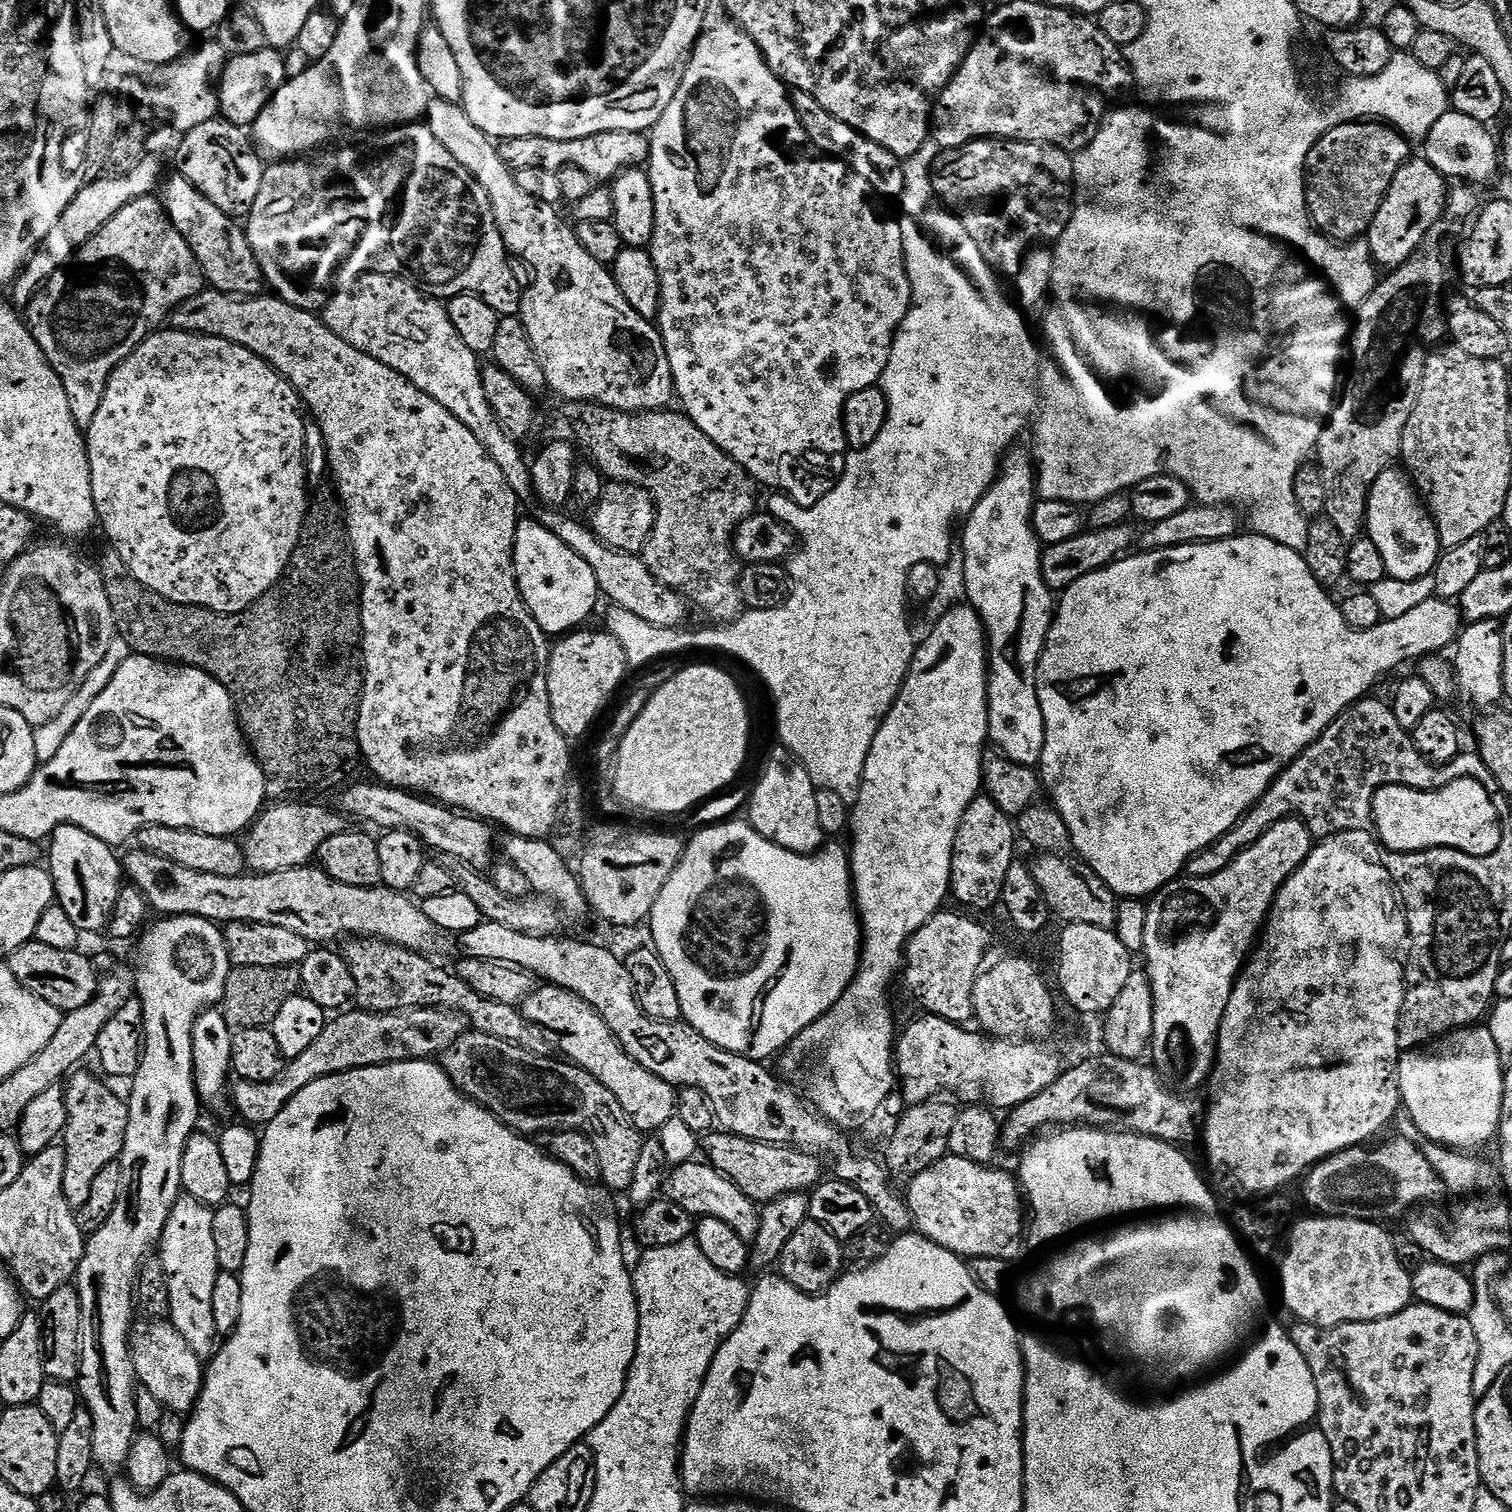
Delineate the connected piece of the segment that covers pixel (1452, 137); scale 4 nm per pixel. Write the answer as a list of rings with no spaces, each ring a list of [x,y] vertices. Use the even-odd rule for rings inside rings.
[[[1450,110],[1434,122],[1434,130],[1422,142],[1423,159],[1434,166],[1434,170],[1441,172],[1445,178],[1451,178],[1456,182],[1471,182],[1480,186],[1483,180],[1488,180],[1497,171],[1501,171],[1501,149],[1498,140],[1492,137],[1491,127],[1466,114]],[[1473,180],[1473,181],[1472,181]]]

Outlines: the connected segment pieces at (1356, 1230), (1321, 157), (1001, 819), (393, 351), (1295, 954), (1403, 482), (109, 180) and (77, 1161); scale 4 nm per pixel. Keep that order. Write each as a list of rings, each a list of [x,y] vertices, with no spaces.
[[[1313,1215],[1312,1220],[1297,1219],[1292,1225],[1286,1241],[1286,1251],[1283,1253],[1284,1265],[1280,1268],[1280,1288],[1284,1291],[1284,1304],[1297,1317],[1297,1321],[1305,1324],[1313,1324],[1315,1328],[1338,1328],[1344,1324],[1362,1324],[1390,1318],[1403,1311],[1409,1304],[1413,1303],[1413,1273],[1405,1268],[1404,1263],[1396,1253],[1396,1240],[1387,1232],[1387,1227],[1370,1220],[1347,1220],[1346,1218],[1334,1218],[1333,1216]]]
[[[1371,118],[1351,124],[1333,123],[1331,130],[1318,138],[1310,150],[1304,173],[1308,215],[1316,231],[1337,242],[1361,239],[1374,222],[1374,214],[1378,214],[1394,174],[1410,158],[1408,148],[1409,141],[1391,124]]]
[[[981,794],[966,806],[958,834],[954,838],[954,850],[950,862],[951,899],[965,904],[968,908],[977,908],[984,912],[987,908],[999,905],[1002,901],[1002,890],[1006,886],[1006,873],[1010,871],[1012,861],[1017,859],[1018,828],[1013,817],[1007,816],[987,796]]]
[[[369,274],[361,276],[355,284],[337,291],[322,310],[322,319],[330,330],[334,330],[334,334],[338,334],[338,338],[342,338],[342,342],[350,342],[350,346],[362,350],[362,354],[370,354],[370,358],[378,358],[378,362],[390,366],[390,370],[398,370],[398,374],[418,386],[418,390],[430,394],[430,398],[446,406],[446,410],[450,410],[450,414],[454,414],[454,418],[458,418],[458,422],[465,424],[478,438],[478,442],[482,442],[490,458],[498,462],[502,474],[506,474],[506,482],[510,482],[510,490],[514,490],[517,501],[533,499],[529,457],[524,457],[523,450],[516,445],[519,443],[500,425],[484,389],[484,373],[482,364],[476,361],[479,360],[477,353],[472,352],[470,346],[462,342],[462,338],[458,338],[458,330],[454,330],[454,322],[450,322],[448,309],[441,301],[435,296],[427,296],[415,284],[399,276]]]
[[[1324,838],[1324,839],[1321,839],[1321,840],[1320,840],[1320,841],[1319,841],[1319,843],[1317,843],[1317,844],[1316,844],[1316,845],[1315,845],[1315,847],[1313,847],[1313,850],[1312,850],[1312,852],[1311,852],[1311,854],[1310,854],[1310,855],[1309,855],[1309,856],[1308,856],[1308,857],[1307,857],[1307,858],[1306,858],[1306,862],[1302,862],[1302,866],[1298,866],[1298,870],[1297,870],[1297,871],[1296,871],[1296,873],[1294,873],[1294,875],[1293,875],[1293,876],[1291,876],[1291,877],[1290,877],[1290,878],[1289,878],[1289,880],[1288,880],[1288,881],[1286,881],[1286,883],[1284,883],[1284,884],[1283,884],[1283,885],[1282,885],[1282,887],[1280,887],[1280,893],[1279,893],[1279,894],[1278,894],[1278,895],[1276,895],[1276,900],[1275,900],[1275,902],[1273,902],[1273,904],[1272,904],[1272,908],[1271,908],[1271,909],[1270,909],[1270,911],[1269,911],[1269,912],[1268,912],[1268,919],[1267,919],[1267,921],[1266,921],[1266,923],[1265,923],[1265,925],[1264,925],[1264,927],[1263,927],[1263,929],[1262,929],[1262,935],[1261,935],[1261,936],[1260,936],[1260,937],[1259,937],[1259,940],[1258,940],[1258,950],[1256,950],[1256,951],[1253,951],[1253,952],[1252,952],[1252,953],[1251,953],[1251,956],[1250,956],[1250,959],[1249,959],[1249,960],[1248,960],[1248,961],[1247,961],[1247,963],[1245,963],[1245,966],[1244,966],[1244,970],[1243,970],[1243,973],[1242,973],[1242,975],[1241,975],[1241,977],[1240,977],[1240,979],[1239,979],[1239,980],[1237,980],[1237,982],[1236,982],[1236,989],[1235,989],[1235,990],[1234,990],[1234,991],[1233,991],[1233,992],[1232,992],[1232,993],[1231,993],[1231,994],[1230,994],[1230,1002],[1226,1002],[1226,1014],[1225,1014],[1225,1015],[1224,1015],[1224,1017],[1223,1017],[1223,1018],[1222,1018],[1222,1022],[1221,1022],[1221,1023],[1220,1023],[1220,1037],[1219,1037],[1219,1038],[1218,1038],[1218,1042],[1217,1042],[1217,1043],[1216,1043],[1216,1066],[1215,1066],[1215,1068],[1213,1068],[1213,1069],[1212,1069],[1212,1075],[1211,1075],[1211,1077],[1210,1077],[1210,1088],[1213,1088],[1213,1092],[1212,1092],[1212,1104],[1211,1104],[1211,1100],[1210,1100],[1210,1103],[1209,1103],[1209,1104],[1208,1104],[1208,1105],[1207,1105],[1207,1108],[1206,1108],[1206,1121],[1205,1121],[1205,1124],[1204,1124],[1204,1126],[1203,1126],[1203,1129],[1202,1129],[1202,1145],[1203,1145],[1203,1144],[1204,1144],[1204,1148],[1205,1148],[1205,1150],[1206,1150],[1206,1151],[1208,1151],[1208,1164],[1209,1164],[1209,1166],[1210,1166],[1210,1167],[1212,1167],[1212,1168],[1213,1168],[1213,1170],[1214,1170],[1214,1171],[1216,1171],[1216,1172],[1217,1172],[1217,1174],[1218,1174],[1218,1175],[1220,1175],[1220,1176],[1225,1176],[1225,1178],[1226,1178],[1226,1179],[1228,1179],[1228,1180],[1229,1180],[1229,1182],[1230,1182],[1230,1183],[1232,1183],[1232,1184],[1237,1184],[1237,1186],[1238,1186],[1238,1187],[1240,1187],[1240,1188],[1241,1188],[1241,1190],[1242,1190],[1242,1191],[1244,1191],[1244,1192],[1249,1192],[1249,1194],[1250,1194],[1250,1195],[1252,1195],[1252,1196],[1249,1196],[1249,1197],[1252,1197],[1252,1198],[1256,1198],[1256,1197],[1259,1197],[1259,1196],[1260,1196],[1260,1195],[1261,1195],[1261,1194],[1276,1194],[1276,1193],[1279,1193],[1279,1192],[1280,1192],[1280,1191],[1281,1191],[1281,1189],[1283,1189],[1283,1188],[1280,1188],[1280,1187],[1282,1187],[1282,1186],[1283,1186],[1283,1184],[1288,1184],[1288,1183],[1290,1183],[1290,1182],[1291,1182],[1291,1180],[1296,1180],[1296,1179],[1297,1179],[1297,1180],[1296,1180],[1296,1181],[1299,1181],[1299,1180],[1300,1180],[1300,1179],[1301,1179],[1301,1177],[1303,1177],[1303,1176],[1304,1176],[1304,1175],[1305,1175],[1305,1173],[1307,1173],[1307,1172],[1308,1172],[1308,1171],[1309,1171],[1309,1170],[1311,1170],[1311,1169],[1312,1169],[1312,1167],[1313,1167],[1313,1166],[1315,1166],[1315,1165],[1316,1165],[1316,1164],[1318,1164],[1318,1163],[1320,1163],[1320,1161],[1321,1161],[1321,1160],[1324,1160],[1324,1159],[1326,1159],[1326,1157],[1327,1157],[1327,1156],[1333,1156],[1333,1155],[1334,1155],[1334,1154],[1338,1154],[1338,1153],[1339,1153],[1339,1152],[1341,1152],[1341,1151],[1342,1151],[1342,1150],[1346,1150],[1346,1149],[1347,1149],[1347,1148],[1355,1148],[1355,1147],[1357,1147],[1357,1146],[1364,1146],[1364,1145],[1367,1145],[1367,1144],[1368,1144],[1368,1143],[1369,1143],[1369,1141],[1371,1141],[1371,1140],[1368,1140],[1368,1139],[1370,1139],[1370,1138],[1371,1138],[1371,1136],[1376,1136],[1376,1135],[1378,1135],[1378,1134],[1379,1134],[1379,1132],[1380,1132],[1380,1131],[1382,1131],[1382,1130],[1383,1130],[1383,1128],[1384,1128],[1384,1127],[1386,1127],[1386,1126],[1387,1126],[1387,1124],[1388,1124],[1388,1127],[1389,1127],[1389,1125],[1391,1125],[1391,1124],[1392,1124],[1392,1123],[1393,1123],[1393,1121],[1395,1121],[1395,1119],[1396,1119],[1396,1117],[1397,1117],[1397,1115],[1398,1115],[1398,1113],[1399,1113],[1399,1112],[1400,1112],[1400,1111],[1401,1111],[1401,1108],[1402,1108],[1402,1097],[1401,1097],[1401,1095],[1400,1095],[1400,1058],[1401,1058],[1401,1055],[1402,1055],[1402,1049],[1401,1049],[1401,1047],[1400,1047],[1400,1011],[1401,1011],[1401,1010],[1402,1010],[1402,1009],[1404,1009],[1404,994],[1405,994],[1405,991],[1406,991],[1406,968],[1405,968],[1405,965],[1404,965],[1404,964],[1403,964],[1403,963],[1402,963],[1402,956],[1401,956],[1401,960],[1400,960],[1400,956],[1399,956],[1399,952],[1400,952],[1400,947],[1402,947],[1402,946],[1403,946],[1403,944],[1404,944],[1404,947],[1405,947],[1405,944],[1406,944],[1406,941],[1407,941],[1407,940],[1408,940],[1408,918],[1407,918],[1407,916],[1405,916],[1405,914],[1404,914],[1404,909],[1403,909],[1403,907],[1402,907],[1402,905],[1401,905],[1401,903],[1400,903],[1400,898],[1399,898],[1399,895],[1398,895],[1398,893],[1397,893],[1397,891],[1396,891],[1396,889],[1395,889],[1395,887],[1394,887],[1394,885],[1393,885],[1393,883],[1392,883],[1392,873],[1391,873],[1391,872],[1389,872],[1389,871],[1388,871],[1388,869],[1387,869],[1387,867],[1385,867],[1385,865],[1384,865],[1384,864],[1383,864],[1383,863],[1380,863],[1380,862],[1377,862],[1377,864],[1375,864],[1375,862],[1374,862],[1374,861],[1372,861],[1372,860],[1367,860],[1367,858],[1366,858],[1366,857],[1364,857],[1364,856],[1359,856],[1359,854],[1358,854],[1358,853],[1356,853],[1356,852],[1355,852],[1355,850],[1354,850],[1354,849],[1352,849],[1352,848],[1347,848],[1347,846],[1346,846],[1346,845],[1344,845],[1344,844],[1343,844],[1343,842],[1342,842],[1342,841],[1343,841],[1343,839],[1340,839],[1340,838]]]
[[[1393,466],[1382,474],[1378,474],[1378,482],[1374,482],[1368,499],[1366,536],[1374,542],[1374,546],[1378,546],[1378,551],[1382,553],[1382,562],[1386,562],[1386,570],[1391,579],[1414,582],[1414,578],[1431,576],[1436,571],[1436,563],[1440,560],[1442,551],[1440,535],[1436,529],[1436,523],[1432,521],[1432,515],[1428,512],[1428,506],[1424,503],[1423,496],[1417,492],[1411,475],[1403,467]]]
[[[149,154],[142,162],[138,162],[138,166],[134,166],[134,170],[130,170],[130,174],[121,176],[104,174],[93,179],[96,180],[93,184],[85,183],[70,202],[70,206],[62,210],[62,218],[58,218],[58,223],[51,228],[50,234],[46,234],[44,241],[37,246],[36,253],[20,269],[19,276],[10,288],[11,303],[17,309],[27,309],[29,302],[48,283],[48,279],[54,273],[67,268],[75,258],[78,249],[90,238],[94,238],[94,234],[98,234],[98,230],[102,230],[102,226],[106,226],[106,222],[110,222],[110,218],[118,214],[118,210],[122,210],[138,198],[153,195],[161,187],[162,177],[165,175],[163,172],[164,168],[160,165],[159,158],[155,154]]]
[[[77,1070],[67,1077],[63,1085],[66,1098],[66,1126],[62,1133],[62,1147],[66,1154],[66,1174],[62,1178],[62,1190],[66,1194],[66,1202],[72,1209],[78,1209],[88,1199],[94,1178],[105,1166],[119,1161],[126,1142],[126,1126],[128,1125],[128,1106],[123,1095],[119,1096],[112,1088],[107,1088],[95,1071]]]

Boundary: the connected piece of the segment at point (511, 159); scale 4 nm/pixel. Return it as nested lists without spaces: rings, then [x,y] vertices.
[[[610,130],[606,134],[594,134],[590,138],[574,138],[573,140],[559,140],[558,138],[510,138],[509,140],[499,141],[498,147],[500,149],[500,157],[508,163],[508,167],[513,170],[530,170],[536,167],[537,170],[550,170],[551,172],[561,172],[563,168],[577,168],[583,170],[586,174],[590,174],[590,178],[597,182],[611,182],[616,177],[621,176],[624,172],[630,168],[638,168],[647,165],[648,162],[648,150],[650,147],[650,140],[645,133],[642,132],[631,132],[630,130]]]

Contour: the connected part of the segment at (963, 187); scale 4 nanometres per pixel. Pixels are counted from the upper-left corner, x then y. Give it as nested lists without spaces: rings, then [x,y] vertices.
[[[972,140],[961,148],[941,151],[932,167],[932,185],[945,208],[956,213],[966,226],[966,234],[974,238],[982,258],[1001,277],[1014,278],[1025,256],[1041,241],[1055,242],[1066,230],[1072,217],[1072,156],[1053,144],[1033,144],[1026,140]]]

